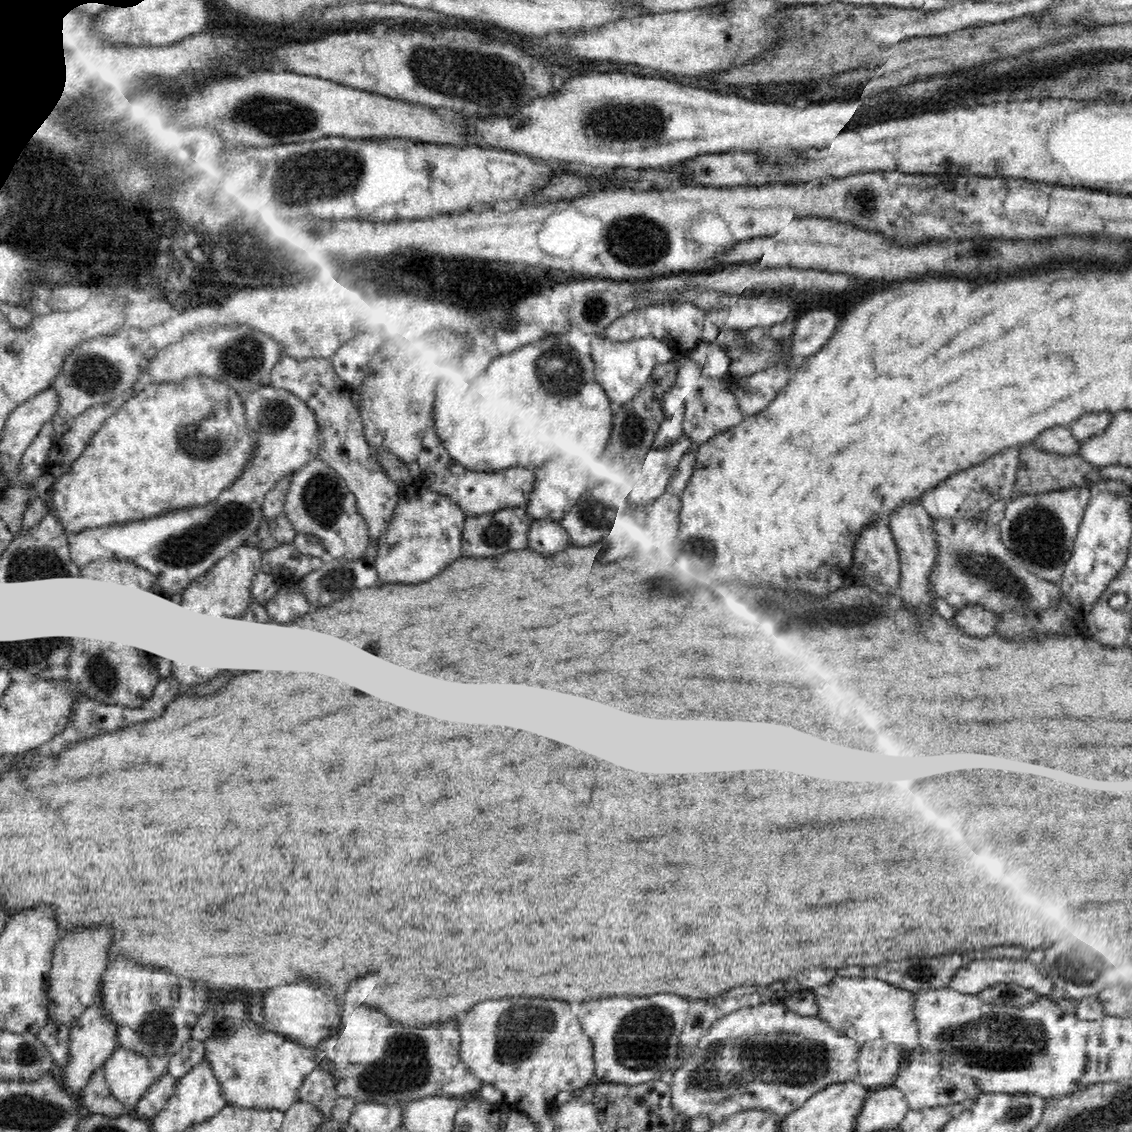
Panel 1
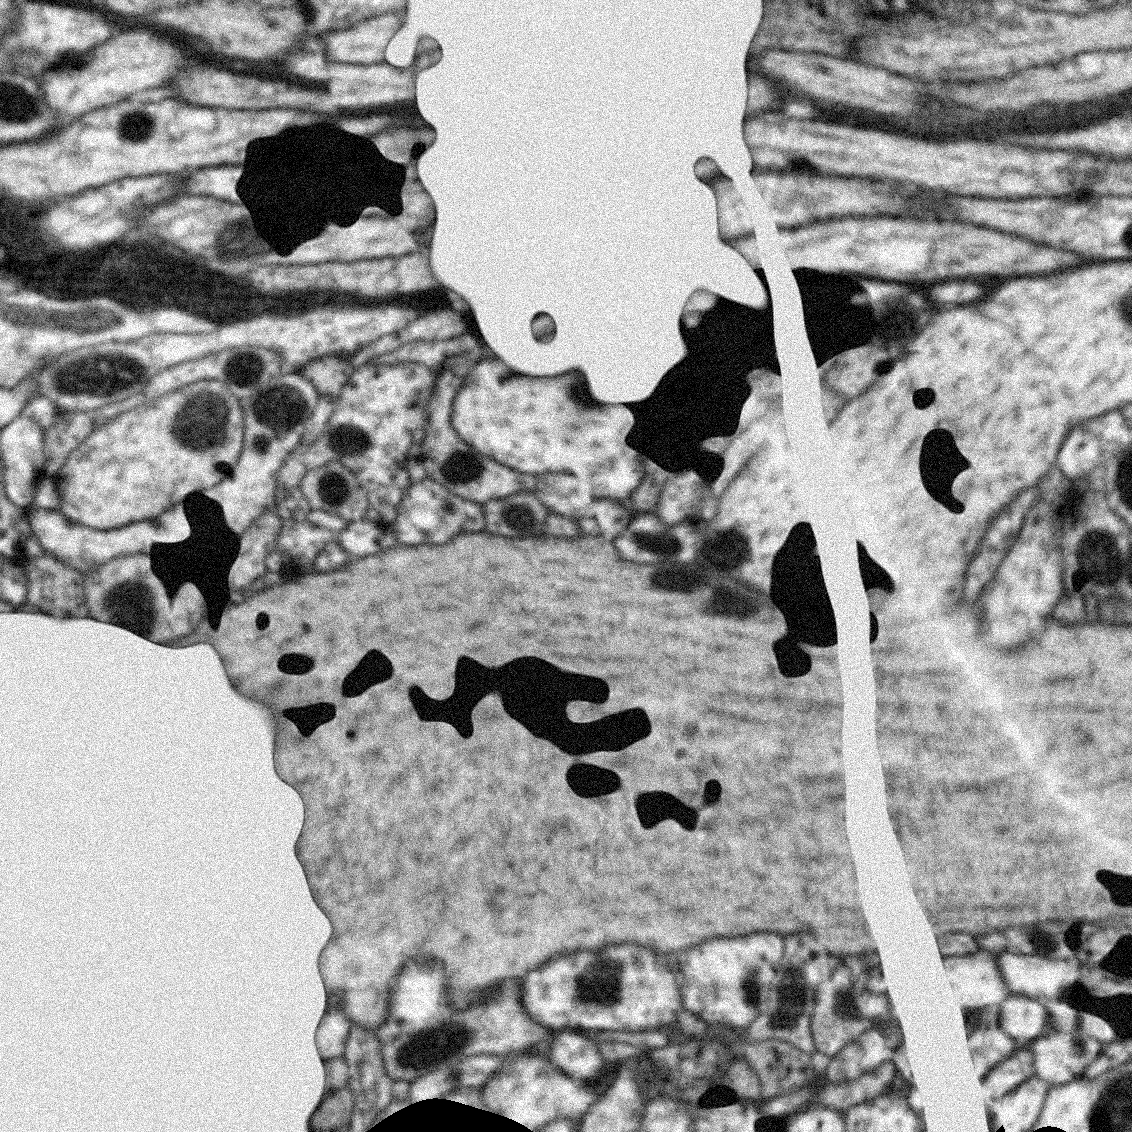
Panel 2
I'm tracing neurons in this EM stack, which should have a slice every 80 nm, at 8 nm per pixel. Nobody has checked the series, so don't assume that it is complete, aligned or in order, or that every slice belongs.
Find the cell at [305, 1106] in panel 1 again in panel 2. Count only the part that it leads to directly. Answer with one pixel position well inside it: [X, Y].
[334, 1112]

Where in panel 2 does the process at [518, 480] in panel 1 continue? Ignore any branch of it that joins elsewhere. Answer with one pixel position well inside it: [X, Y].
[453, 465]

